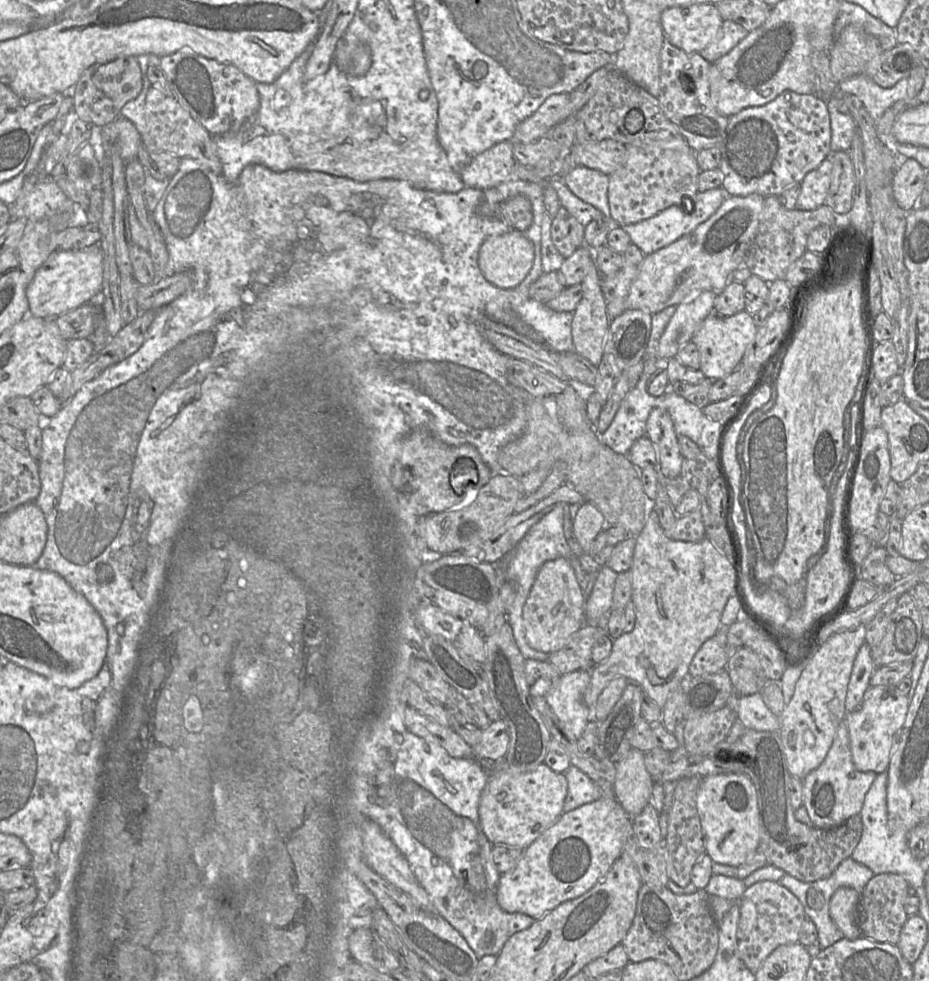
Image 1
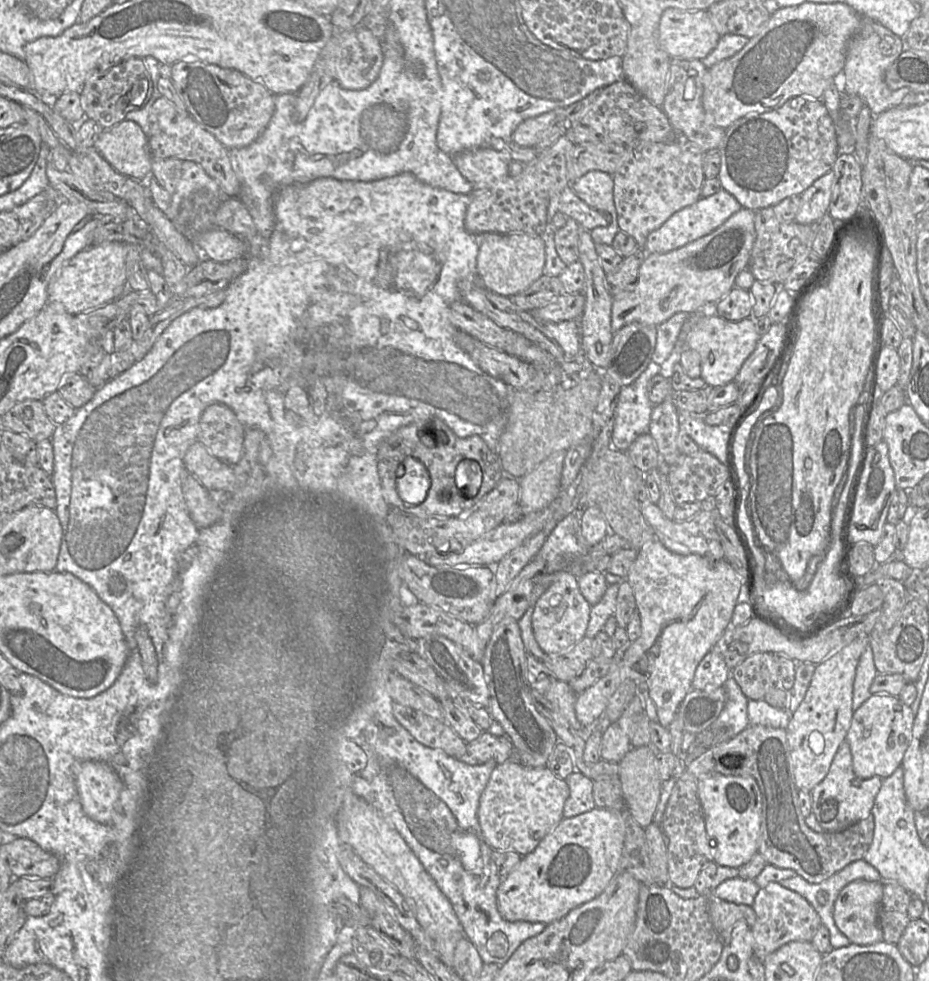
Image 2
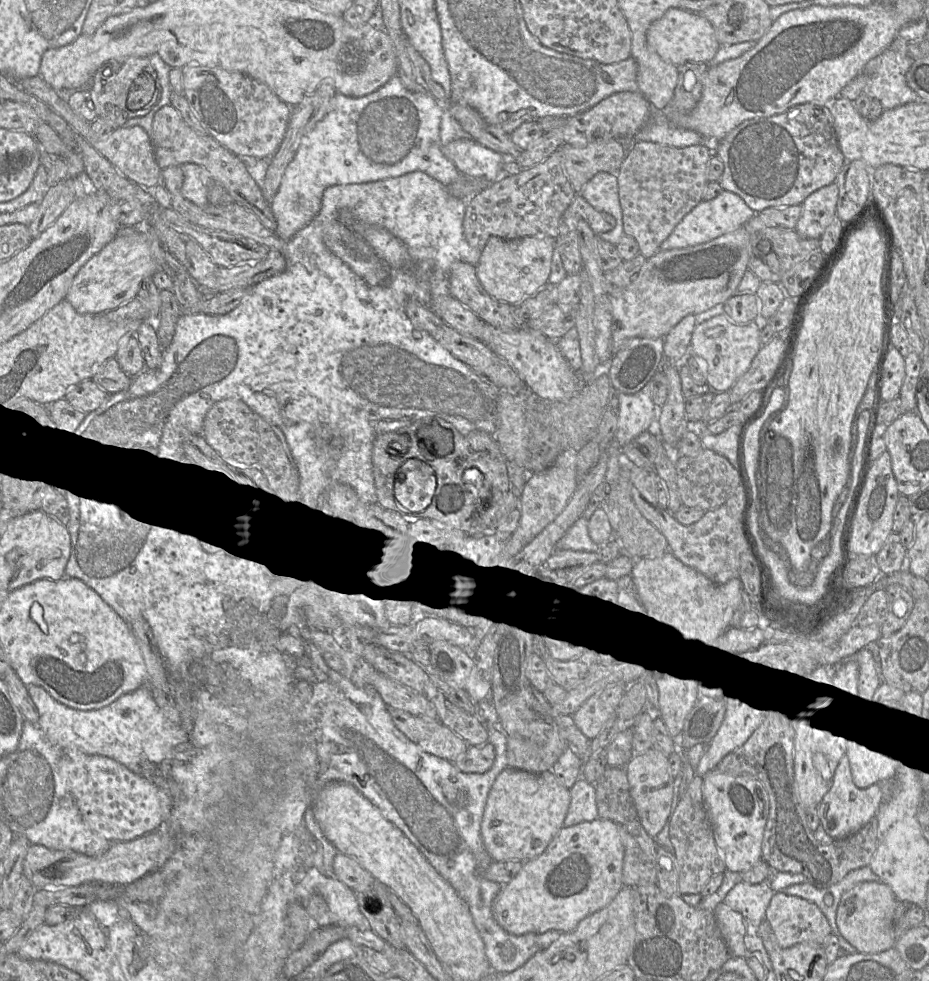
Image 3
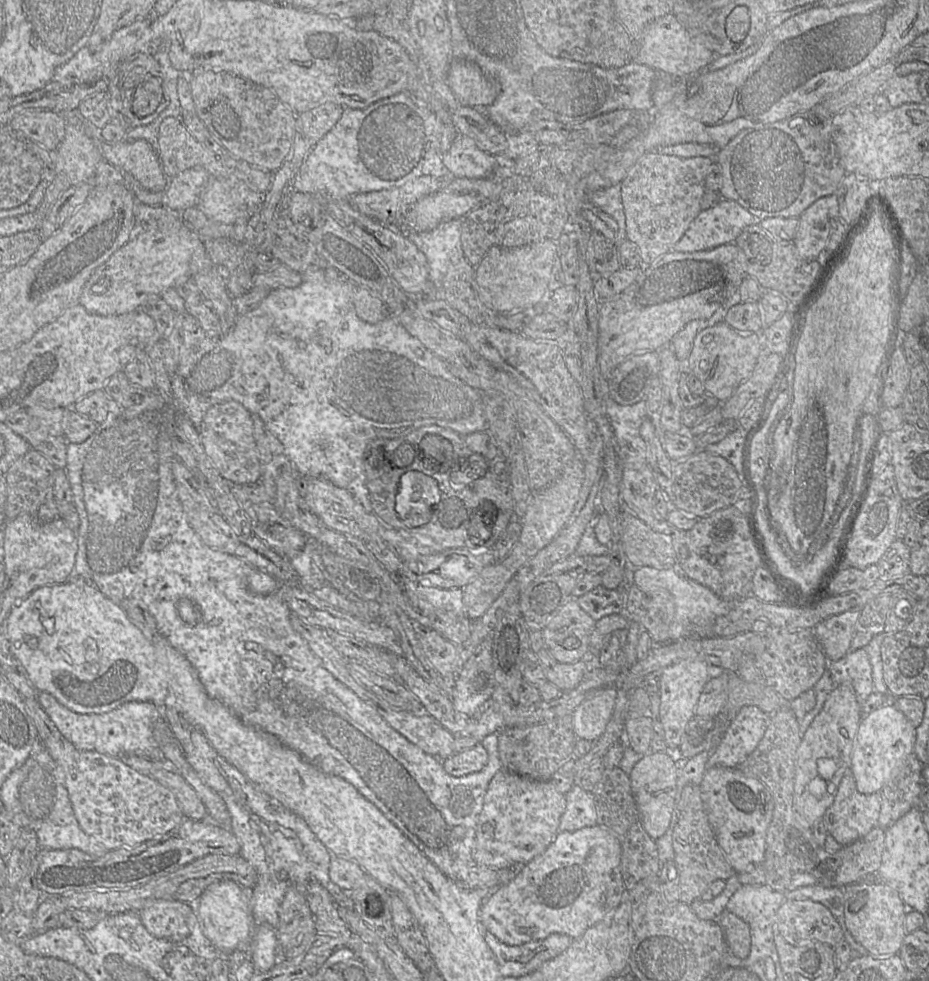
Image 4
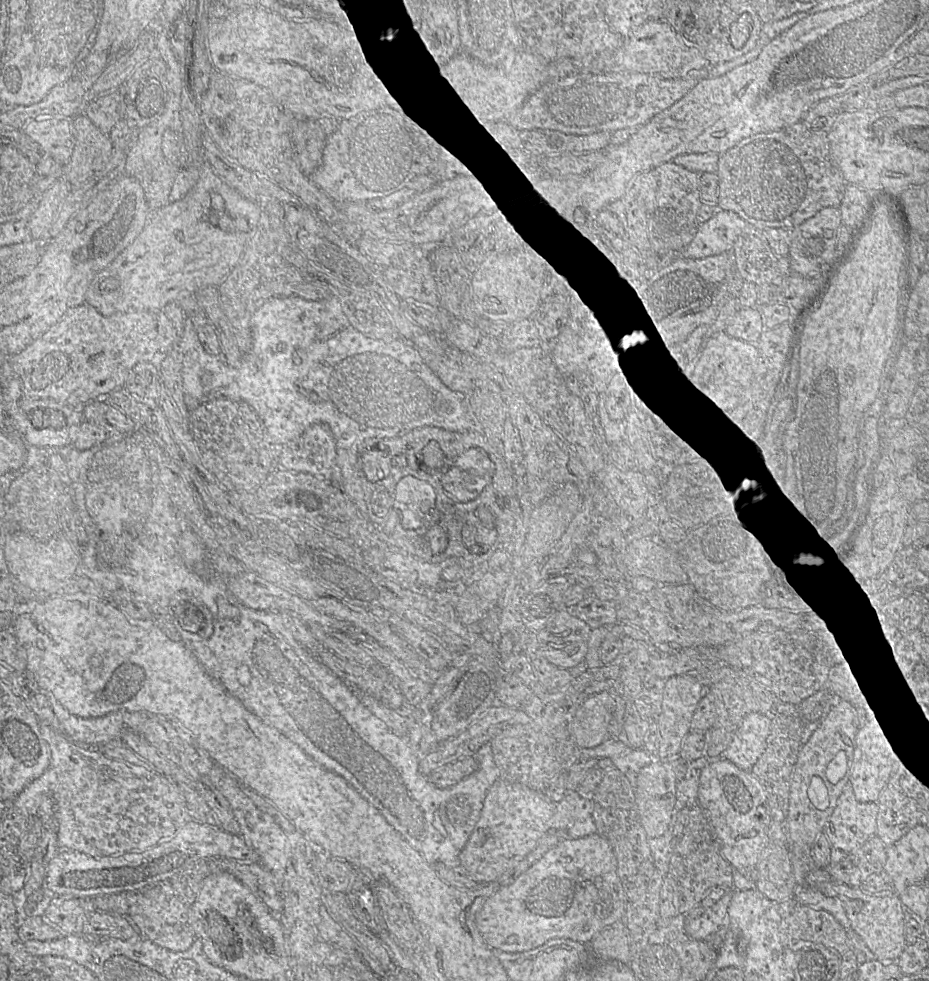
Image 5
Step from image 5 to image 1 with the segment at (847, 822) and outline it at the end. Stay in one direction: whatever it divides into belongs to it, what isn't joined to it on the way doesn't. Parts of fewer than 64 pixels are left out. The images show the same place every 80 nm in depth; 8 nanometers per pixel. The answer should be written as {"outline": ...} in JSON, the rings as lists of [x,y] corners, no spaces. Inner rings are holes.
{"outline":[[[841,723],[825,760],[802,779],[803,806],[813,826],[830,829],[842,825],[854,815],[859,815],[876,776],[876,772],[861,772],[856,769],[852,760],[848,729],[846,723]]]}

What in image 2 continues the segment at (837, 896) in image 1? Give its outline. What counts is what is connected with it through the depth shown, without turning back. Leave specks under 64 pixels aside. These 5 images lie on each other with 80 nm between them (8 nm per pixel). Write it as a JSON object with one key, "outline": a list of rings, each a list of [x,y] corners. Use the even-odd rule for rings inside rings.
{"outline":[[[857,880],[846,885],[834,903],[833,918],[838,929],[851,943],[867,946],[883,941],[879,923],[879,907],[883,895],[883,880],[869,882]]]}

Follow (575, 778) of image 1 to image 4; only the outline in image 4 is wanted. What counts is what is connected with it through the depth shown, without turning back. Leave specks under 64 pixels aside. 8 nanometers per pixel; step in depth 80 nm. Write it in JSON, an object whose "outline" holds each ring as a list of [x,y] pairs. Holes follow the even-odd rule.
{"outline":[[[574,784],[565,795],[566,806],[560,818],[559,832],[576,831],[597,824],[594,794]]]}

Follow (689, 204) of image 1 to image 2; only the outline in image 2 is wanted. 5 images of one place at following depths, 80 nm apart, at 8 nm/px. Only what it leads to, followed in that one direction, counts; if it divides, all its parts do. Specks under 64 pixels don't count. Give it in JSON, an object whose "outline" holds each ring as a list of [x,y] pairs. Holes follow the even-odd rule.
{"outline":[[[724,188],[709,197],[700,197],[697,202],[677,211],[660,228],[651,232],[643,250],[646,254],[650,254],[664,253],[681,248],[708,235],[740,209],[742,209],[742,205]]]}

